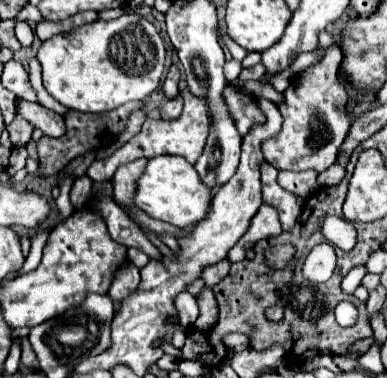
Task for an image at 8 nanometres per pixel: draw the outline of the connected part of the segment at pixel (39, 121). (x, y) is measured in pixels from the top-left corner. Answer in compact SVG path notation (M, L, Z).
M16 99L16 113L20 117L24 117L26 121L30 121L34 127L42 129L42 133L48 137L62 137L64 135L64 129L66 129L64 119L60 117L60 121L58 121L58 113L42 107L40 103Z

